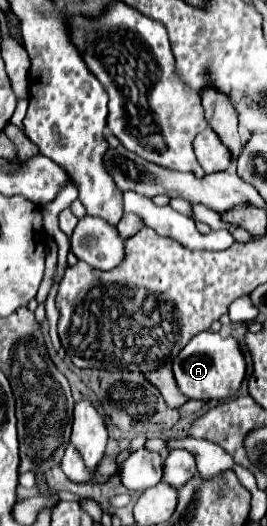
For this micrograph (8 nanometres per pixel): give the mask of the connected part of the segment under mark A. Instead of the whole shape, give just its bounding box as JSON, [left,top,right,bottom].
[173,331,247,401]

